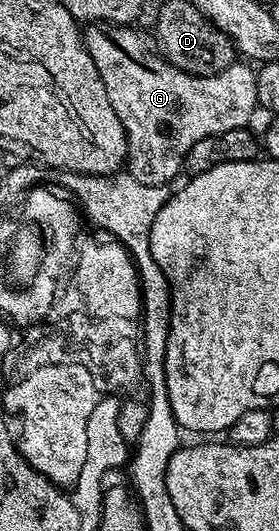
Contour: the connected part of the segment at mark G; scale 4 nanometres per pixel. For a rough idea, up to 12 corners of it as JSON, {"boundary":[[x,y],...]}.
{"boundary":[[133,27],[84,30],[128,176],[168,186],[246,128],[257,74],[179,71]]}

